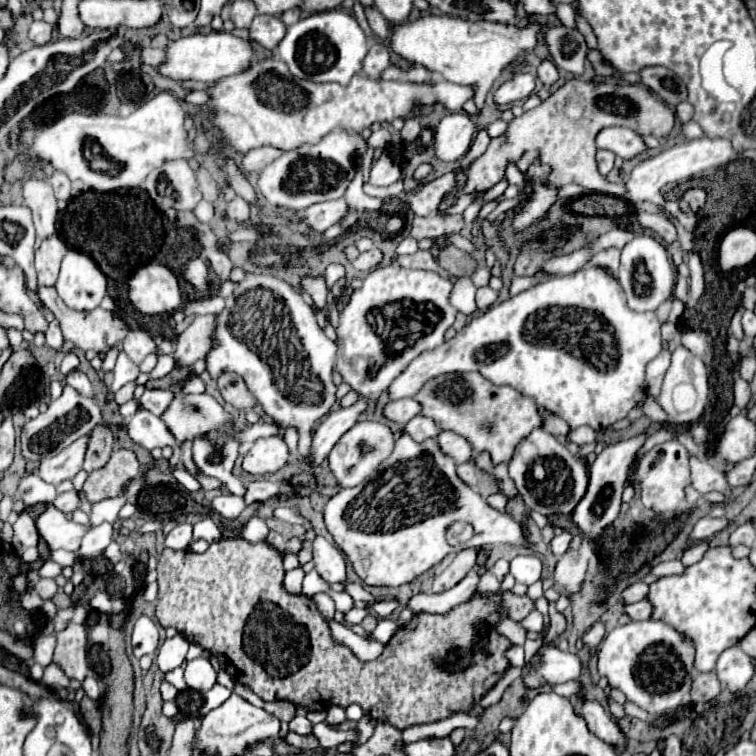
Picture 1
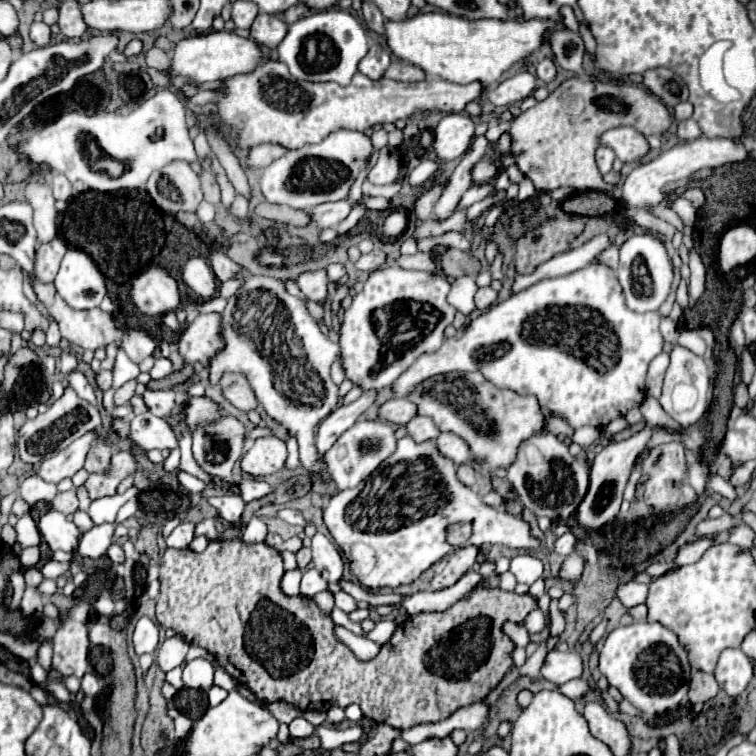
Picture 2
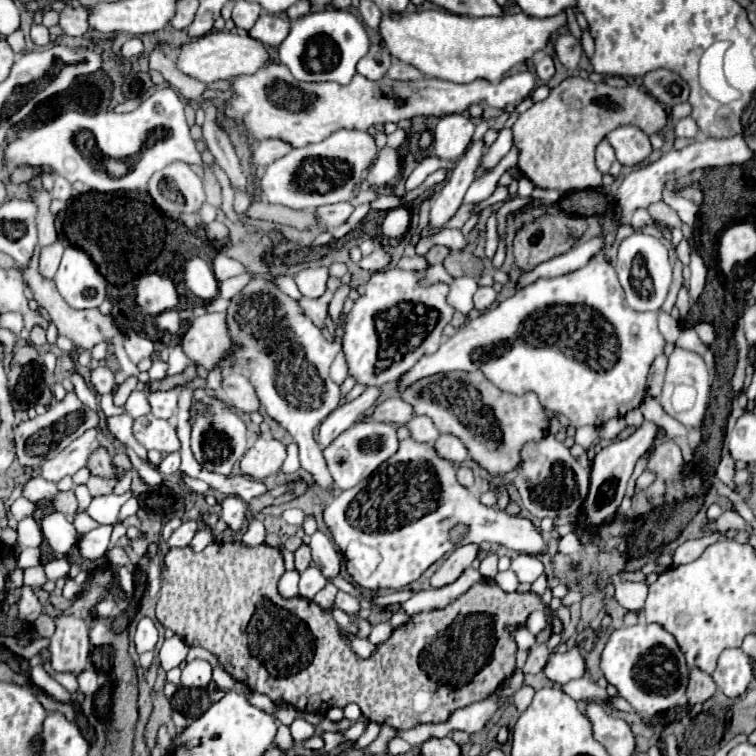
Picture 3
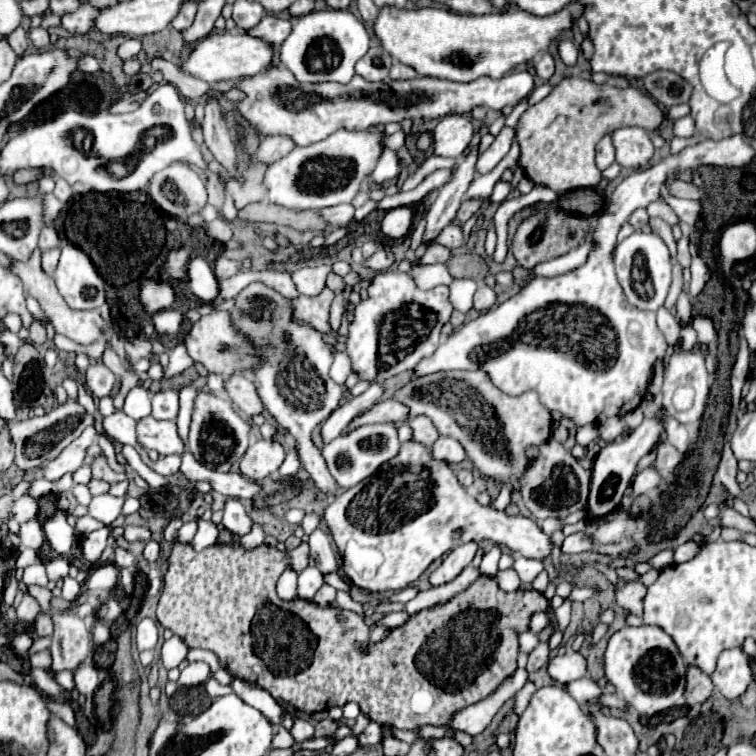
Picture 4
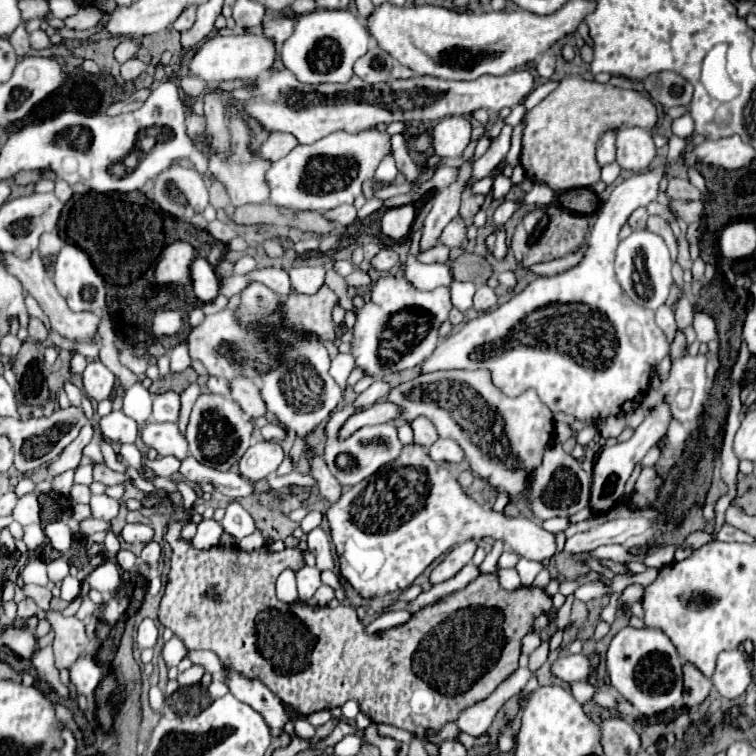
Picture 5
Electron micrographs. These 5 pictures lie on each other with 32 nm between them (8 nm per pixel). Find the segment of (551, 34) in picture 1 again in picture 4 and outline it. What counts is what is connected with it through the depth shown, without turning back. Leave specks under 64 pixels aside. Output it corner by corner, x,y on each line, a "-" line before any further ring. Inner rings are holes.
562,38
560,40
560,44
558,44
558,54
560,54
560,60
566,64
566,66
574,66
576,64
576,60
578,60
578,56
580,56
580,44
576,44
574,40
570,40
570,38

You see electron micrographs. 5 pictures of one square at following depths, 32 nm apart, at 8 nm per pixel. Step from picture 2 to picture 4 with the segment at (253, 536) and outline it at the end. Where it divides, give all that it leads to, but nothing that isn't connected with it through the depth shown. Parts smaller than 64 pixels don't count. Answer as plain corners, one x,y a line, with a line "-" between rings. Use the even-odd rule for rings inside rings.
254,524
254,528
252,528
246,536
240,538
240,544
242,544
244,548
256,548
256,546
260,546
262,542
264,542
264,530
262,530
260,524

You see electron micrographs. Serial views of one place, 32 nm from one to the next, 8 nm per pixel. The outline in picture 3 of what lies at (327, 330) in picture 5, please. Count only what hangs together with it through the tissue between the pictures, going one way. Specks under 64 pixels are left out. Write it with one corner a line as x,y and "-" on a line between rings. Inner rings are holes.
326,292
322,298
318,300
310,300
310,298
300,298
300,306
304,308
304,312
312,318
312,322
318,328
324,328
324,320
328,314
328,304
332,300
332,292

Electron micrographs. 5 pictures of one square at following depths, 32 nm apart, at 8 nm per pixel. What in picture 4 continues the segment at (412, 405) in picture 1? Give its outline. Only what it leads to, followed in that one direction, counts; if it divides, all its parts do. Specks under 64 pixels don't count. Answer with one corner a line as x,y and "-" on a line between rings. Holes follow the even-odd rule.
390,398
390,400
382,400
378,404
374,404
368,412
354,418
350,428
356,428
360,424
376,424
376,422
406,422
408,416
410,416
410,408
406,408
406,404

